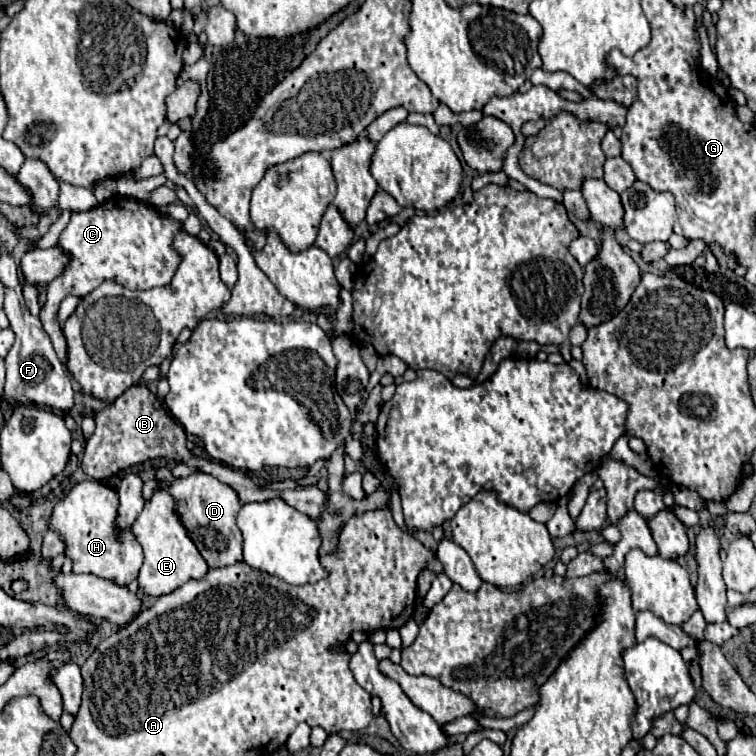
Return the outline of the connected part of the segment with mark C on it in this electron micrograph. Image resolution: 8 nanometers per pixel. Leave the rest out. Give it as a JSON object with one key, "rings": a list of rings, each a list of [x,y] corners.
{"rings":[[[114,194],[110,200],[88,212],[72,214],[68,226],[58,238],[58,246],[68,254],[68,264],[62,274],[48,284],[44,310],[40,312],[44,330],[50,334],[54,350],[62,362],[66,362],[66,340],[54,320],[60,302],[72,292],[92,292],[104,280],[114,280],[128,290],[148,290],[170,284],[182,260],[172,246],[178,232],[182,232],[182,222],[160,214],[158,208],[146,202],[120,198],[120,194]]]}

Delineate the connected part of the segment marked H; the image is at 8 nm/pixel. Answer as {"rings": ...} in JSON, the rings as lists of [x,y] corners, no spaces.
{"rings":[[[86,480],[76,484],[52,510],[48,518],[48,528],[60,534],[66,544],[66,558],[72,560],[72,572],[76,574],[96,574],[98,578],[112,580],[116,584],[130,584],[138,578],[144,554],[136,536],[130,530],[116,528],[118,518],[118,494],[96,482]]]}

